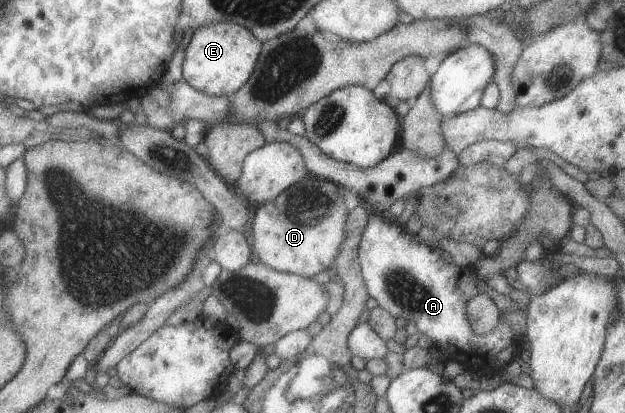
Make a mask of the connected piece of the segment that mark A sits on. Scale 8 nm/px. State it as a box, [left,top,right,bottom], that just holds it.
[360,207,521,376]

